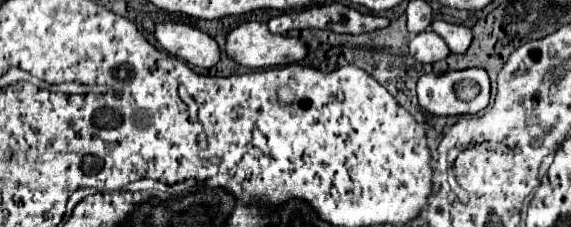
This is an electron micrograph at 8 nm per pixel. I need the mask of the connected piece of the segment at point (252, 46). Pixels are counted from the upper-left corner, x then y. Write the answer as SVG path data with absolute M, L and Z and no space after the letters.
M245 22L237 26L227 36L227 54L241 66L247 68L275 68L275 66L289 66L307 58L309 50L301 38L271 34L267 24L261 22Z

